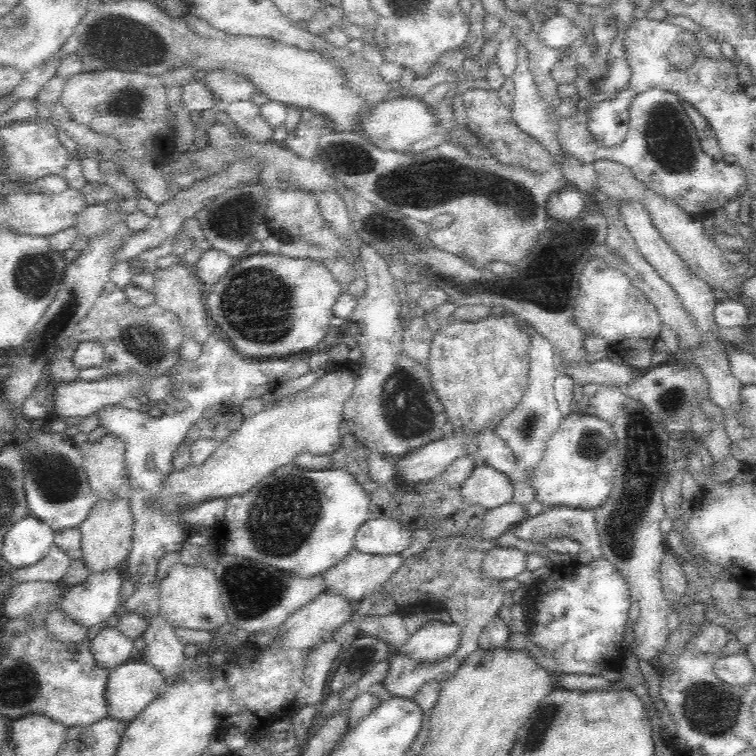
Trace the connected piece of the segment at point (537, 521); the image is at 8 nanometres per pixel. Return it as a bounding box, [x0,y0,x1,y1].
[510,507,599,550]

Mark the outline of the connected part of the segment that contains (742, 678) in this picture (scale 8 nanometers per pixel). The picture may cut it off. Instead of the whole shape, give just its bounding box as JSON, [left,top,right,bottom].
[712,650,755,686]

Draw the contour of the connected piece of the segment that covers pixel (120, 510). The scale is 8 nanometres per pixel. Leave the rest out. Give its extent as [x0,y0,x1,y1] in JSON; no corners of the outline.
[77,498,133,573]

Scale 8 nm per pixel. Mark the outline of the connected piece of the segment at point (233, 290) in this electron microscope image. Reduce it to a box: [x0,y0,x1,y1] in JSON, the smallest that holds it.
[189,246,342,359]

